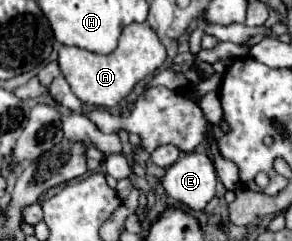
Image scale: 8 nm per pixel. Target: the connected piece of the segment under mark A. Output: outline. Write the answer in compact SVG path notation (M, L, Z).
M131 24L125 26L119 36L119 46L107 54L97 56L93 52L63 46L59 50L59 68L71 86L73 94L87 106L115 108L121 100L129 96L137 82L153 74L165 62L165 46L159 42L155 30L149 24Z

